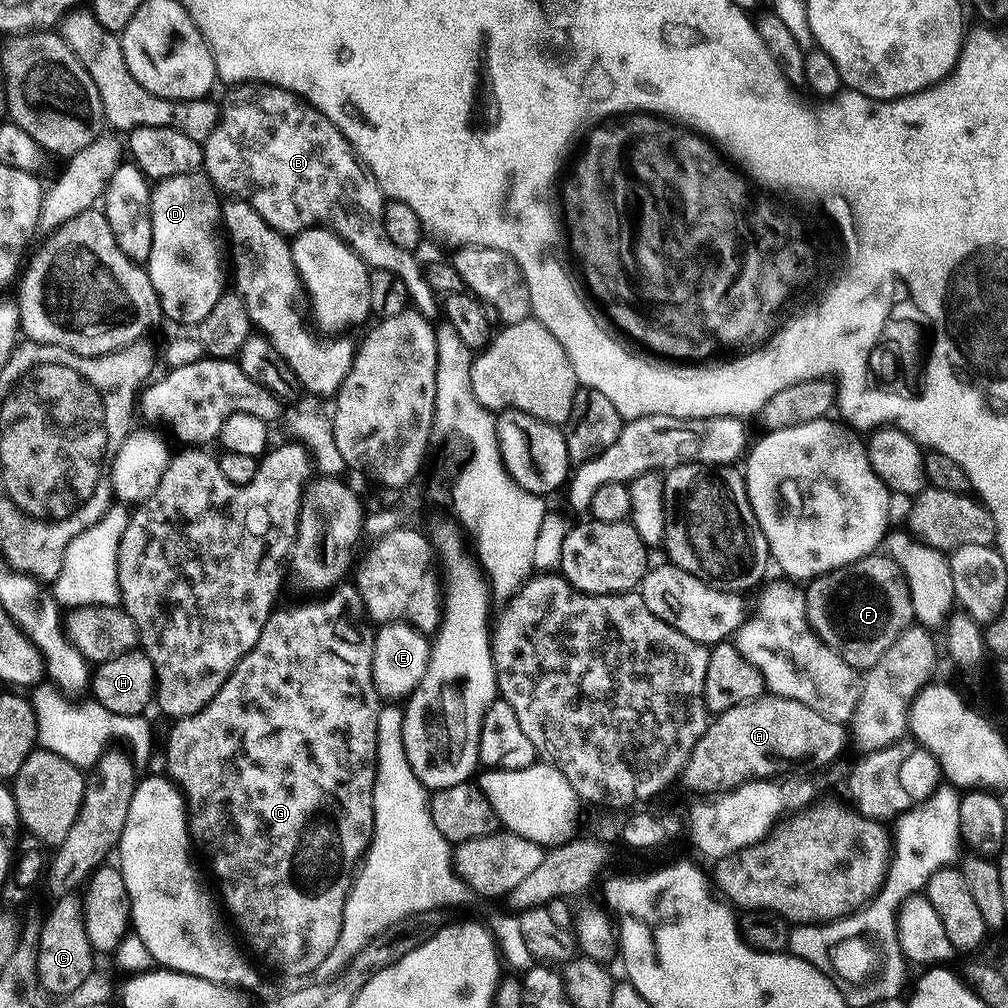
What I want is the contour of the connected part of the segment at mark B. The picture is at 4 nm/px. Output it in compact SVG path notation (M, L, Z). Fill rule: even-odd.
M246 84L231 89L228 101L223 101L219 123L202 141L204 149L203 171L208 180L221 193L246 201L272 228L285 234L303 232L306 228L323 226L331 228L362 257L369 269L390 270L406 282L411 307L421 315L432 318L438 312L438 296L424 277L424 268L413 253L394 246L382 226L382 214L386 197L376 181L360 163L360 157L352 149L352 143L344 137L326 117L313 108L307 100L301 100L284 88L266 84Z

